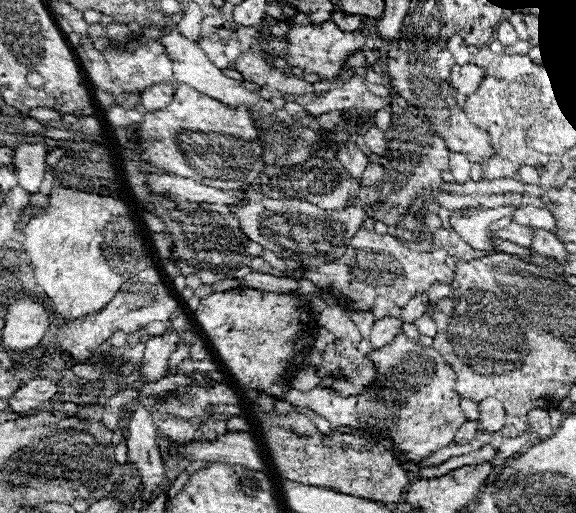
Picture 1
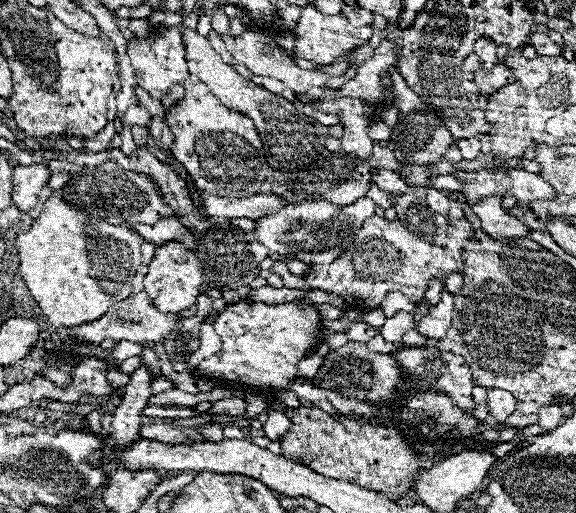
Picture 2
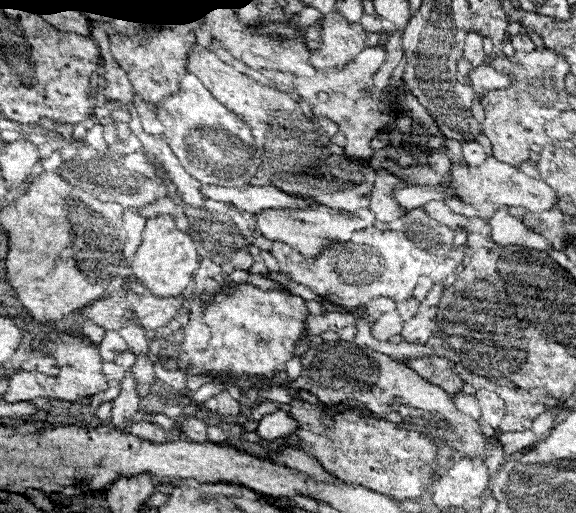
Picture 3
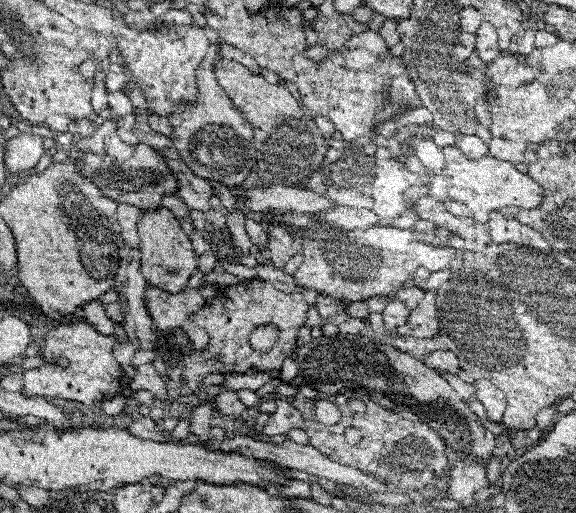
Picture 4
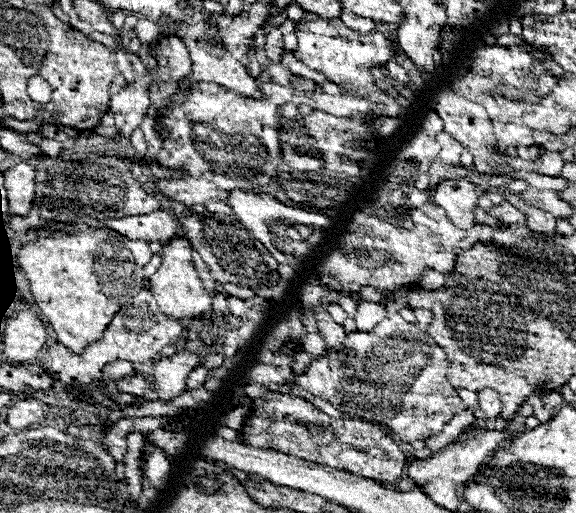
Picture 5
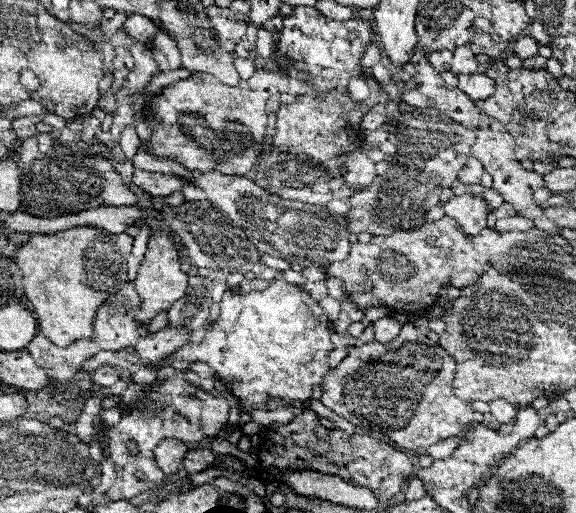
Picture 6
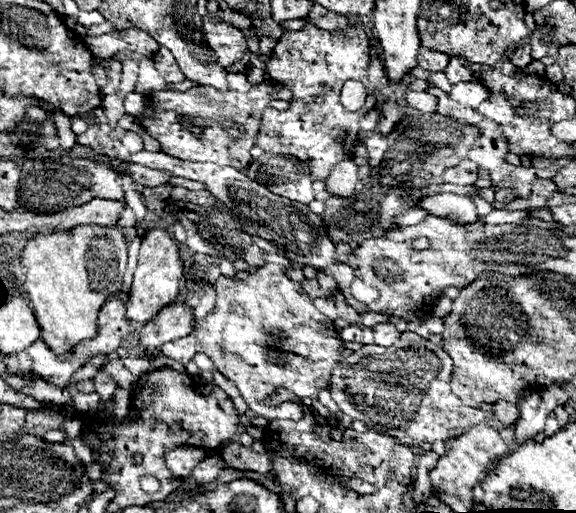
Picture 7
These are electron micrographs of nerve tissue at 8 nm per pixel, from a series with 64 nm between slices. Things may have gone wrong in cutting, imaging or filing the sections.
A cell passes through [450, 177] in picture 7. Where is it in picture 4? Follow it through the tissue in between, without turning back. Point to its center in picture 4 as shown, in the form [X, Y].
[474, 148]

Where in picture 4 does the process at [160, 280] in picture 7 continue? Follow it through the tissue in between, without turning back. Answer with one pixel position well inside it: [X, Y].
[168, 260]

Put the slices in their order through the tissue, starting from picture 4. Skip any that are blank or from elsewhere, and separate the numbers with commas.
4, 3, 2, 1, 5, 6, 7

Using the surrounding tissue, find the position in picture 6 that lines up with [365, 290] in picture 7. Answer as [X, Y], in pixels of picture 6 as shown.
[371, 285]

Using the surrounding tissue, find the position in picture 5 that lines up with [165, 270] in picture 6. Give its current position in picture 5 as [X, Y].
[183, 283]

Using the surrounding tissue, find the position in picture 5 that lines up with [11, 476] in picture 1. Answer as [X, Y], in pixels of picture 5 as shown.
[9, 488]

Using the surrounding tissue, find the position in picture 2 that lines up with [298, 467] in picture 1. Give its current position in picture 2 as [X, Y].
[321, 461]

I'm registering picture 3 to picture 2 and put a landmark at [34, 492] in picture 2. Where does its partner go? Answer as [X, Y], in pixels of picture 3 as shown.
[49, 486]

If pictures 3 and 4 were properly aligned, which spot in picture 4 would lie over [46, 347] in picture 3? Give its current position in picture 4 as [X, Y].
[57, 346]

